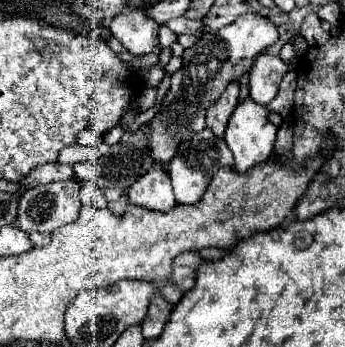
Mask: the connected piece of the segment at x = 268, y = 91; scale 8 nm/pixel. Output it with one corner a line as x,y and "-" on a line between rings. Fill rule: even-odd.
258,56
250,70
250,98
266,106
278,94
278,86
290,68
278,56

